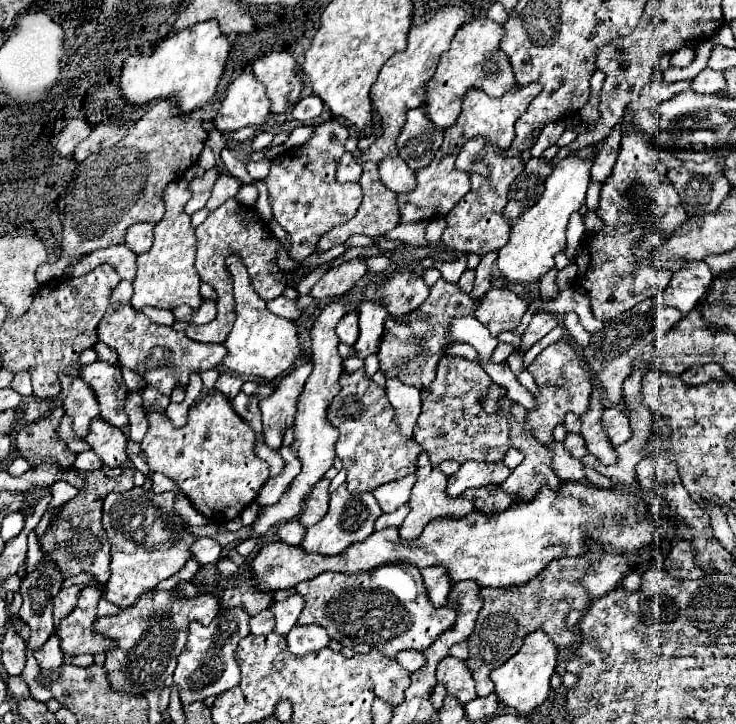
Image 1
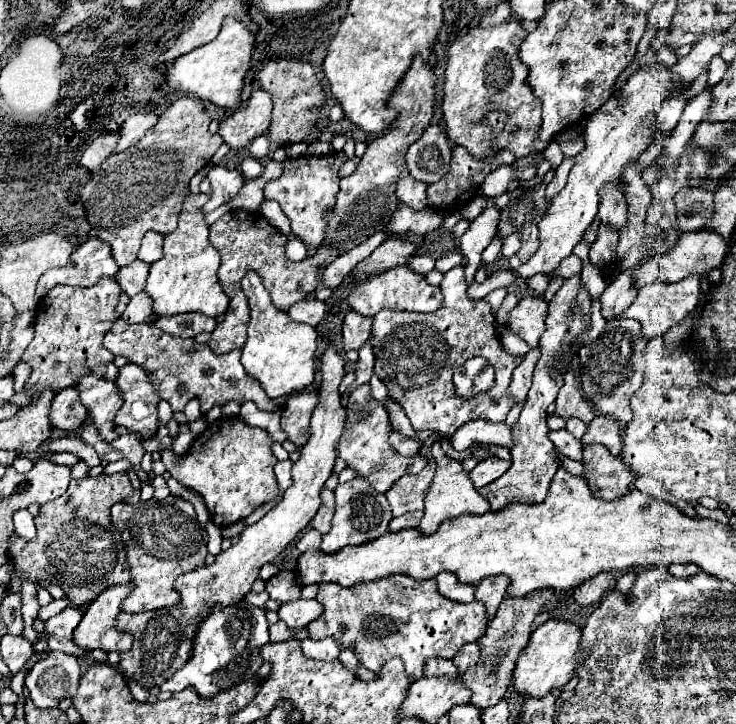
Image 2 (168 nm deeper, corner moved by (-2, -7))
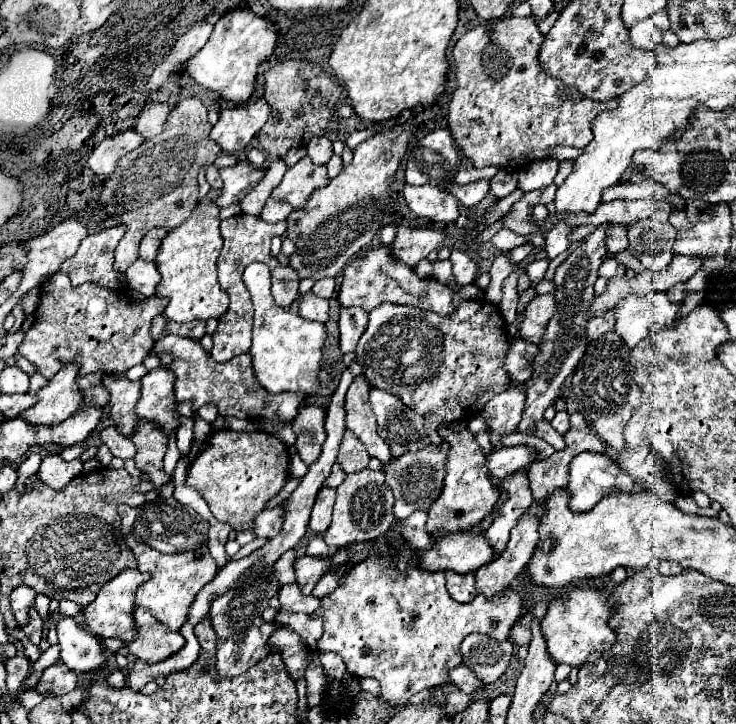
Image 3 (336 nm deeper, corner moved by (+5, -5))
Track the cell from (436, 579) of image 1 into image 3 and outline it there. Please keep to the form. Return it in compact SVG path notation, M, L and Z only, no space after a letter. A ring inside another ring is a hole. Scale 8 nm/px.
M444 571L446 573L446 587L452 599L460 603L468 603L476 597L474 589L474 573L454 573L454 571Z

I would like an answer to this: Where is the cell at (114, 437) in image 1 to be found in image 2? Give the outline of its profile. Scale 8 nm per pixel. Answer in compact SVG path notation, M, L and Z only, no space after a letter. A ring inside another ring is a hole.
M121 427L115 429L115 433L119 435L117 441L111 441L111 447L115 451L119 451L123 455L123 459L127 459L131 465L133 465L133 471L137 473L137 477L141 481L145 481L149 475L141 471L139 463L141 463L141 457L145 455L143 451L143 445L141 445L141 439L135 435L135 433L129 433L129 431L121 431Z

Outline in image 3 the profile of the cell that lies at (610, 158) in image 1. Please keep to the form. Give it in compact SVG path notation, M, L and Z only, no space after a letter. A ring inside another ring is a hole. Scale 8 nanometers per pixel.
M612 225L608 229L608 237L606 237L606 247L610 251L610 255L616 255L620 251L624 251L628 245L628 237L626 237L626 227L622 225Z

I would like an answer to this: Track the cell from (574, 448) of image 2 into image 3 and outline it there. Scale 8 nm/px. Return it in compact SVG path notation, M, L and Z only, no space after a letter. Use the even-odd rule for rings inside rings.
M538 421L538 425L534 425L534 435L536 437L540 437L540 439L544 439L544 441L548 441L556 451L560 451L562 447L566 447L564 445L564 437L548 423L548 421Z

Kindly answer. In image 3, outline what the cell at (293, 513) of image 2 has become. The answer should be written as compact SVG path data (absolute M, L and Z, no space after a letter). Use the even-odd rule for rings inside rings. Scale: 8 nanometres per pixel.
M136 607L134 619L138 627L138 637L126 645L126 649L134 657L148 663L158 663L184 647L184 637L164 627L158 619L154 619L154 615L150 615L148 609Z

